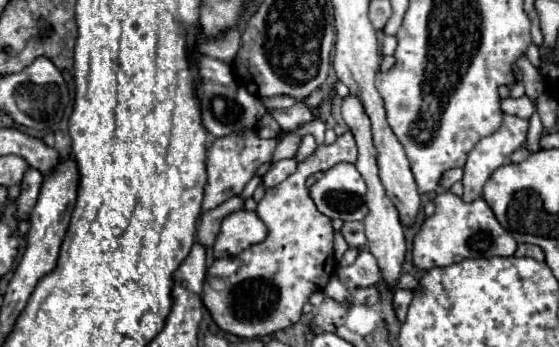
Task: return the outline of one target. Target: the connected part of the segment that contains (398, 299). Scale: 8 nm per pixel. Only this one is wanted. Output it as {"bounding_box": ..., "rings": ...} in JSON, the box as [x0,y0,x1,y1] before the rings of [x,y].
{"bounding_box":[393,289,413,323],"rings":[[[397,289],[395,291],[395,297],[393,297],[393,309],[397,313],[397,319],[403,323],[405,321],[405,315],[407,315],[407,307],[413,299],[413,293],[407,291],[407,289]]]}

